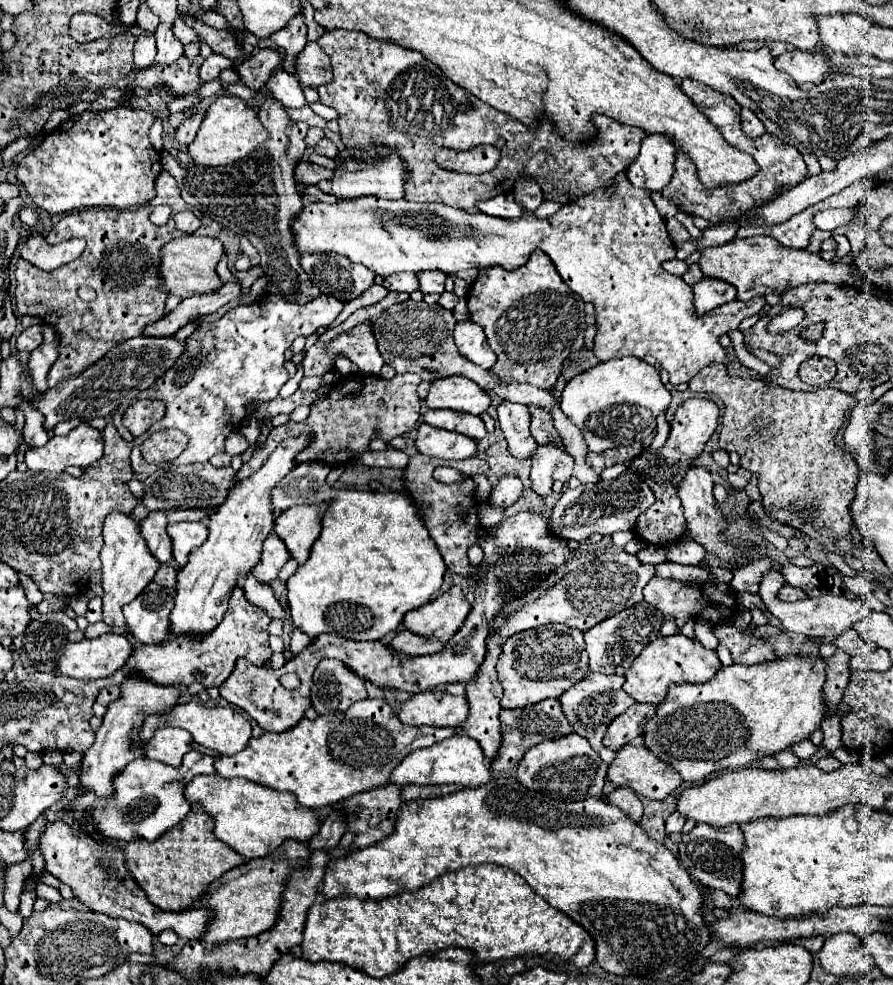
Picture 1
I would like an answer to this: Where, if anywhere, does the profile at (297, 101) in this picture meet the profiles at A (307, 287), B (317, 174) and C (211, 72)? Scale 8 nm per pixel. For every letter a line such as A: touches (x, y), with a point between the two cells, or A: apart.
A: touches (274, 96)
B: apart
C: apart

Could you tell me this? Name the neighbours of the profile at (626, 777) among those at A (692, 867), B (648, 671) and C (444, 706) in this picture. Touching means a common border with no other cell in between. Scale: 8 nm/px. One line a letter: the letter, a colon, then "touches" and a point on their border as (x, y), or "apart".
A: apart
B: apart
C: apart

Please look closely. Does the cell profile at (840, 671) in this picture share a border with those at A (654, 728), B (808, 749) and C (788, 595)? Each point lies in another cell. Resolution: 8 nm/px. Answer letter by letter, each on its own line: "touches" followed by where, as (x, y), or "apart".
A: touches (822, 688)
B: apart
C: apart

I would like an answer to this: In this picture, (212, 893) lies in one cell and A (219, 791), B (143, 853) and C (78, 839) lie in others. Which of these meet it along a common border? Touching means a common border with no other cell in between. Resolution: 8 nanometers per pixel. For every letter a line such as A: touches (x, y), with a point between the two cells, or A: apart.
A: touches (283, 841)
B: touches (216, 879)
C: touches (207, 918)

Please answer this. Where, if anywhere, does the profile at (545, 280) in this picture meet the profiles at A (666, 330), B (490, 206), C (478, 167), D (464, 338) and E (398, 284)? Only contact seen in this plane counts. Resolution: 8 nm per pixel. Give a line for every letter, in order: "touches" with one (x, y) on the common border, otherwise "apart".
A: touches (552, 263)
B: apart
C: apart
D: touches (485, 336)
E: apart

